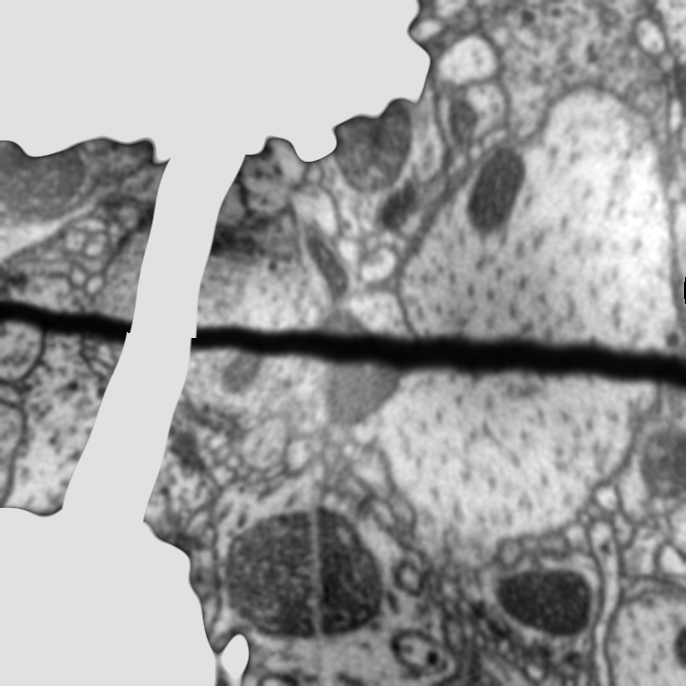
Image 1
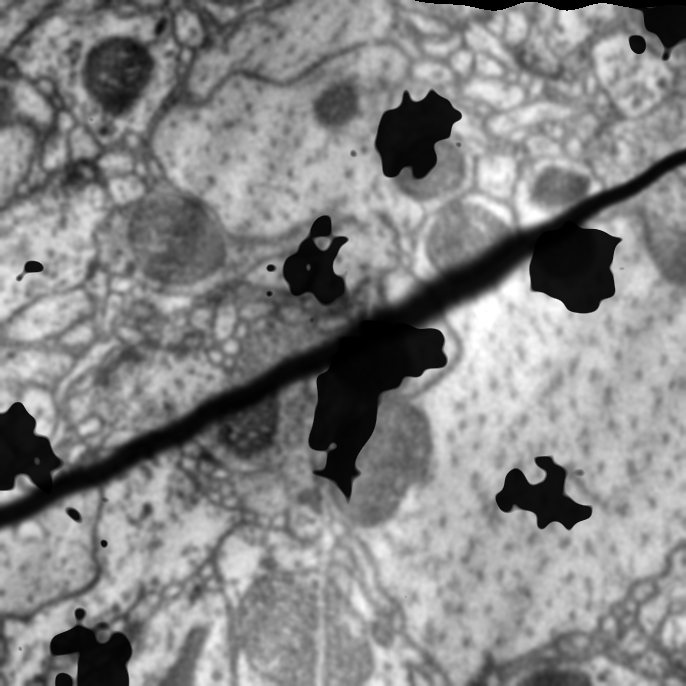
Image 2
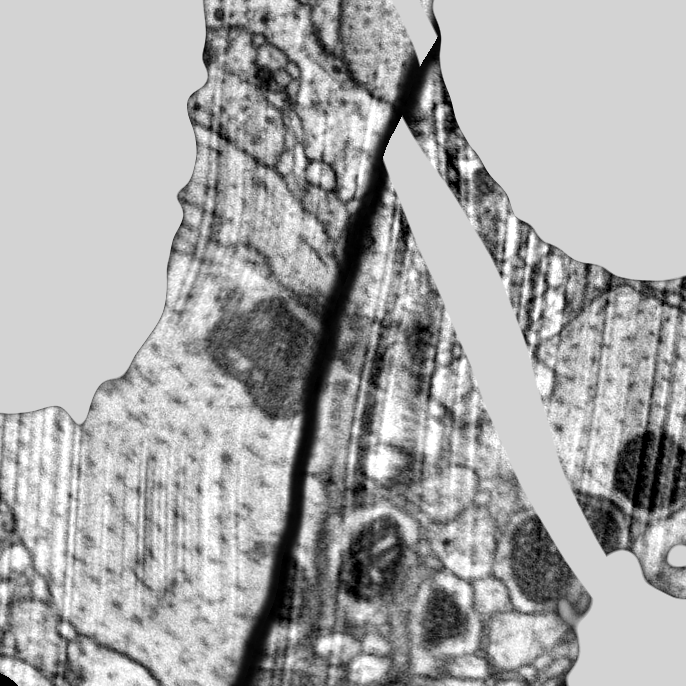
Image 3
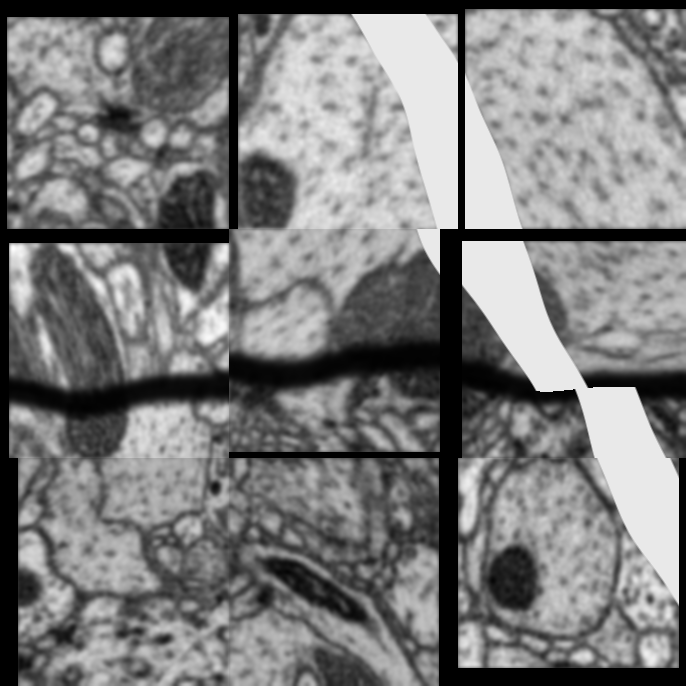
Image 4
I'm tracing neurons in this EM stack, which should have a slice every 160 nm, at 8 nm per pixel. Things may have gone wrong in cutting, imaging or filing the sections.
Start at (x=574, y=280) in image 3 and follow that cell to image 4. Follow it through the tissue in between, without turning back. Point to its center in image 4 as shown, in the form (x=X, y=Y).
(x=229, y=521)

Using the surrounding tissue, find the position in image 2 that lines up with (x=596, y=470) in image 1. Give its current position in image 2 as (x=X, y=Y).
(x=625, y=563)

